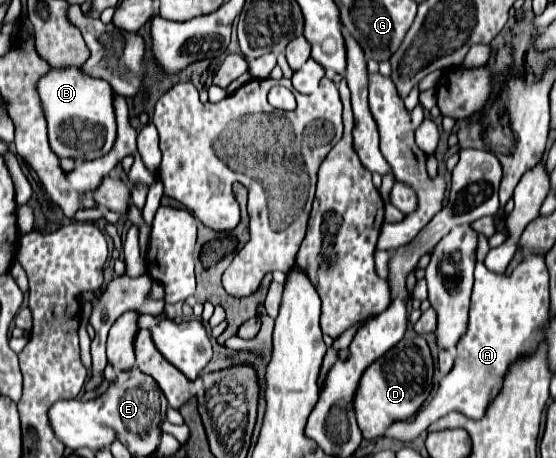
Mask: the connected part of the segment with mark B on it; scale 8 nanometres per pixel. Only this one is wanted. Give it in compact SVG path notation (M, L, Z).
M51 66L49 72L37 80L35 90L39 94L43 116L47 120L49 146L59 158L73 158L77 162L95 160L105 156L113 148L117 132L113 88L105 80L93 78L77 66Z

